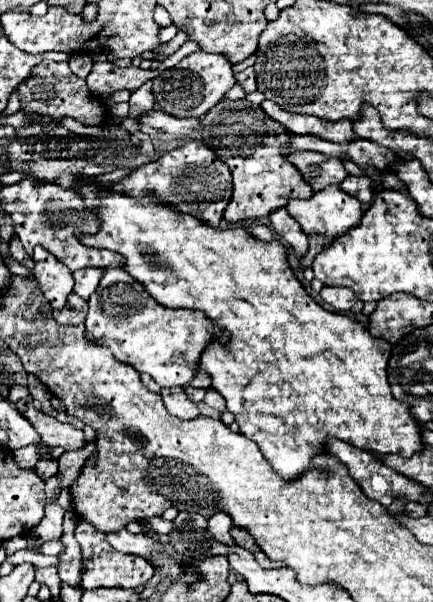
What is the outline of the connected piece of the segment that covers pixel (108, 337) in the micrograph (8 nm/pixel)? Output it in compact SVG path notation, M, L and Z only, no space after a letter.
M122 266L110 268L104 272L96 292L88 298L88 304L90 304L90 310L86 316L86 338L96 344L108 346L116 360L130 364L140 374L150 374L162 388L190 384L190 380L198 372L198 358L202 350L208 346L210 338L220 336L222 342L228 340L228 336L222 334L218 328L214 328L214 324L202 312L172 310L172 308L160 306L156 300L150 300L142 284L138 284L132 276L128 276Z

